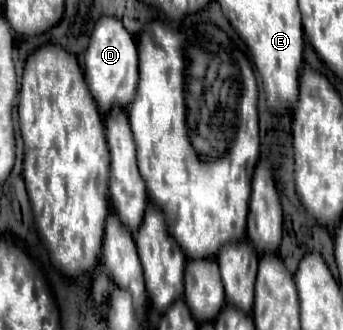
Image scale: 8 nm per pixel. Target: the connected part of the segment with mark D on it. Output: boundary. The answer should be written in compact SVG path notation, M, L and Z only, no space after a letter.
M102 16L96 22L84 56L84 72L88 88L102 112L108 112L112 106L128 106L132 102L138 82L136 40L116 16Z

